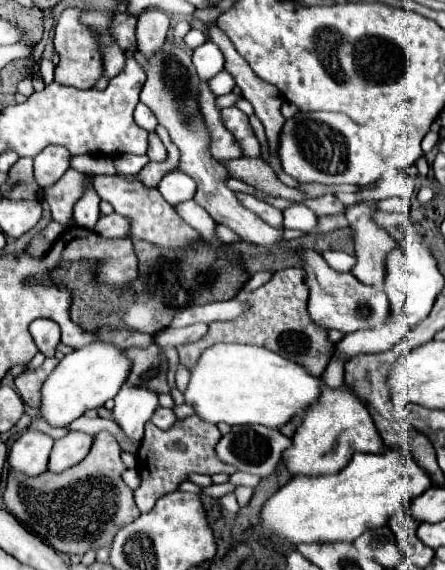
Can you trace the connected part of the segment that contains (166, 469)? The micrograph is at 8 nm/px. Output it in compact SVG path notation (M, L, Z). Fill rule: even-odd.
M187 416L183 420L177 420L169 430L159 430L151 422L145 424L145 436L141 440L141 446L137 450L137 470L141 474L147 474L143 488L139 490L143 500L135 500L139 512L149 512L157 500L163 494L175 492L177 486L187 478L187 474L197 472L197 474L233 474L235 468L221 462L217 458L215 446L221 440L221 434L217 426L201 422L197 416Z

